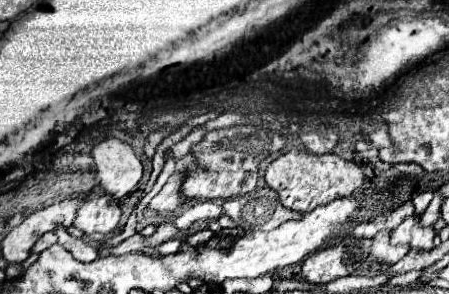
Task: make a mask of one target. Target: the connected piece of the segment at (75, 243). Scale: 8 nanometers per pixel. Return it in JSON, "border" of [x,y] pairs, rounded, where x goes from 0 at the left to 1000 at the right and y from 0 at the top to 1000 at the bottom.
{"border":[[[127,772],[122,793],[127,793],[127,806],[131,806],[131,827],[136,827],[145,847],[154,847],[154,854],[163,861],[163,874],[176,881],[180,895],[198,895],[198,888],[216,881],[220,861],[216,861],[207,840],[198,840],[185,813],[158,806],[140,772]]]}

